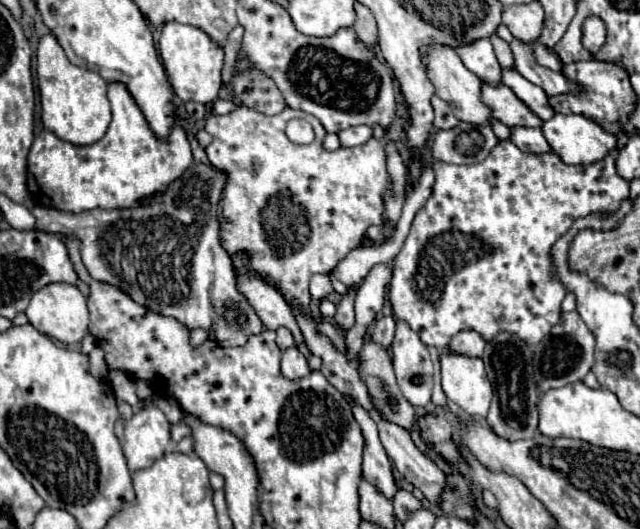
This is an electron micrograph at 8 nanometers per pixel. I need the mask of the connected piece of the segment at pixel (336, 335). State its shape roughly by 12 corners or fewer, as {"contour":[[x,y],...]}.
{"contour":[[322,316],[314,322],[318,330],[326,334],[340,352],[346,352],[344,332],[328,322],[322,322]]}

